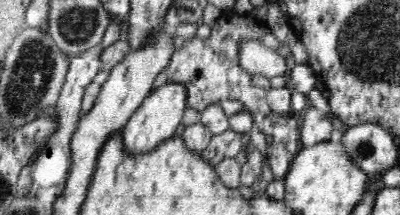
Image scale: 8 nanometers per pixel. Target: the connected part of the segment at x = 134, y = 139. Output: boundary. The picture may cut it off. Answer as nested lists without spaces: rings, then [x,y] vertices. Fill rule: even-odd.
[[[168,78],[165,85],[152,89],[143,99],[142,105],[130,117],[128,124],[122,131],[124,154],[129,158],[142,157],[157,150],[166,139],[172,138],[177,127],[181,124],[184,111],[187,107],[186,88],[177,81]]]

